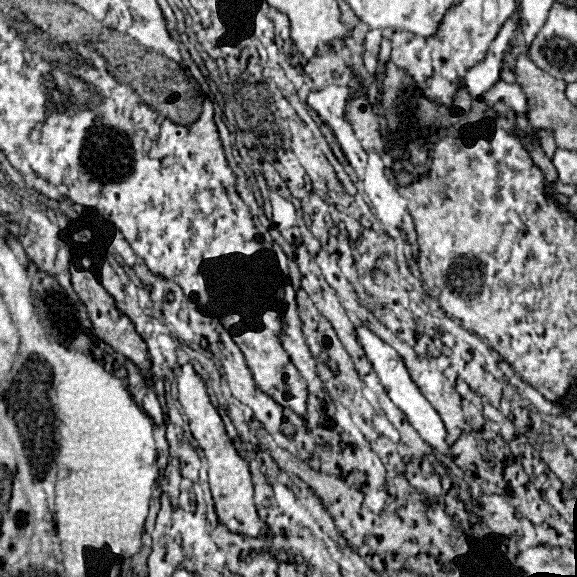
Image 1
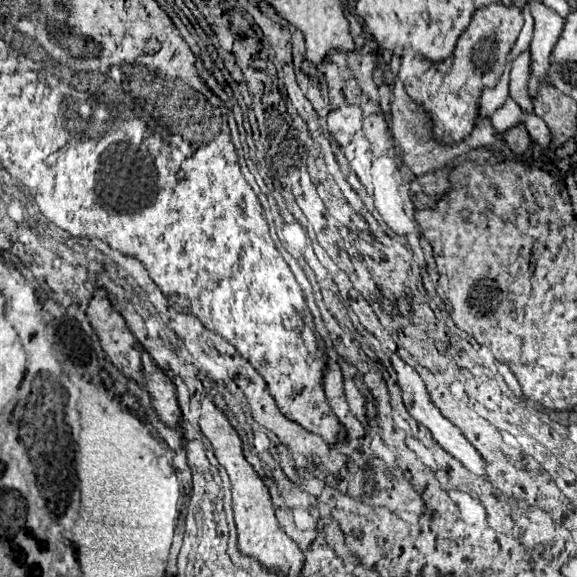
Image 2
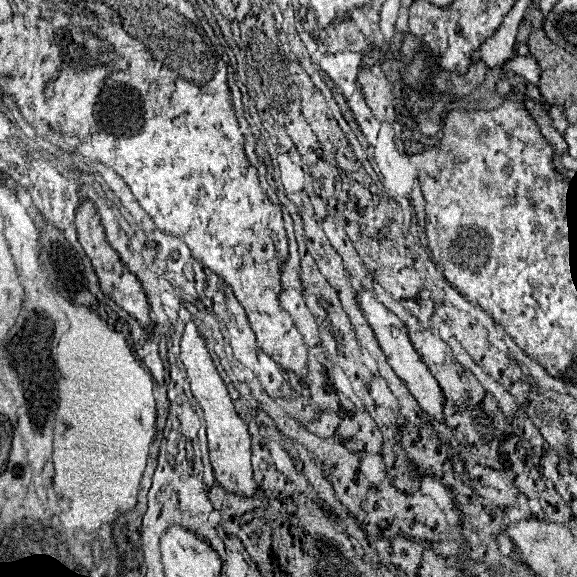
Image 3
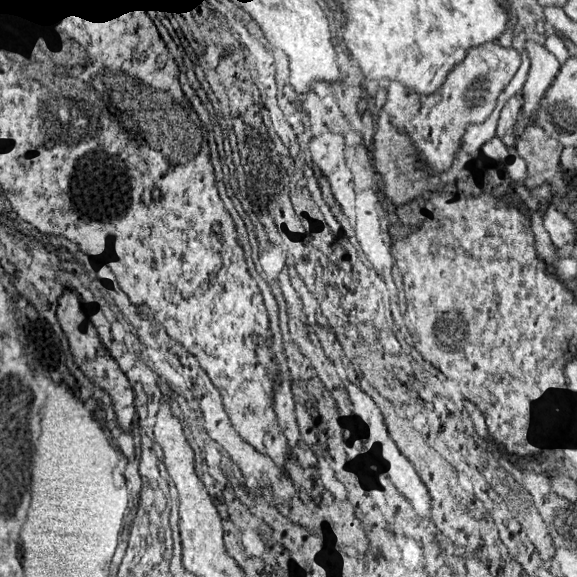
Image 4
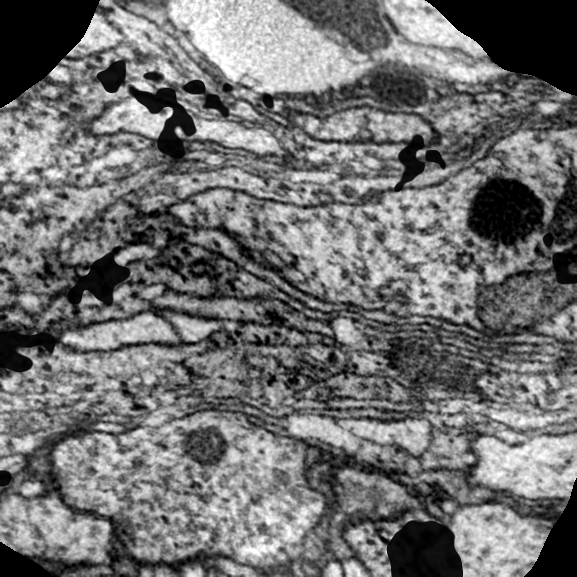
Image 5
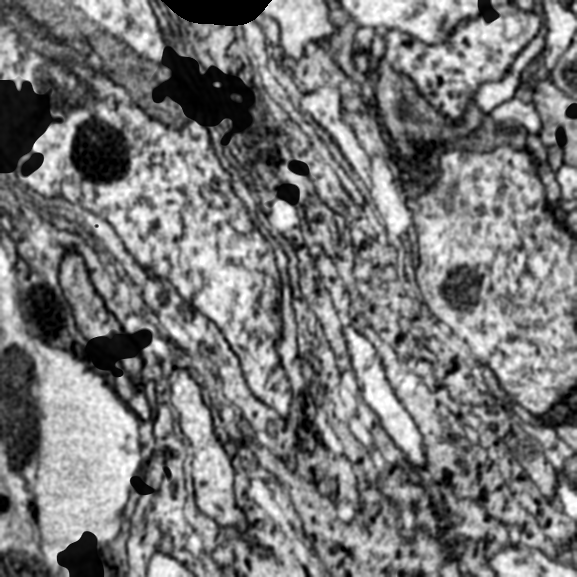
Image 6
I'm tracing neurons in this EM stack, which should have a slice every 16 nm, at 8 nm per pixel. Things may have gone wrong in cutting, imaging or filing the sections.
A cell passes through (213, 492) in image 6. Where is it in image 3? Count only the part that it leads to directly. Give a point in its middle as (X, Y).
(229, 439)

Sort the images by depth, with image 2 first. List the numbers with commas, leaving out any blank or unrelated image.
2, 4, 5, 6, 1, 3

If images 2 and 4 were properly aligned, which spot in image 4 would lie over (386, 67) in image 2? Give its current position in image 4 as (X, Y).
(370, 98)

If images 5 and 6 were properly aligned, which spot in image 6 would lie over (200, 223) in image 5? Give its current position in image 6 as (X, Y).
(285, 383)

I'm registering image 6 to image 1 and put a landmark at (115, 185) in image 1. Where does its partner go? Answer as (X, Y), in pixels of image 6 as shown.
(107, 181)

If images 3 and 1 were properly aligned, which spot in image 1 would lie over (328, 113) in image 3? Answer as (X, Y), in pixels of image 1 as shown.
(316, 148)

